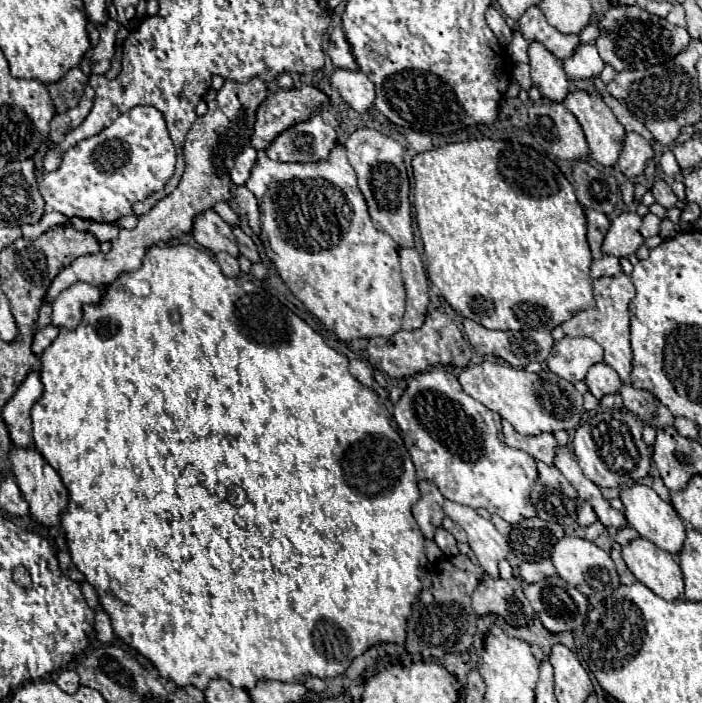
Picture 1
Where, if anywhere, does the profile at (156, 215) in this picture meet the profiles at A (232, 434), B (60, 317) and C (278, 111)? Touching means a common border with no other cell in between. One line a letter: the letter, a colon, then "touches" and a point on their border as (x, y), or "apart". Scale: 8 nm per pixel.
A: touches (142, 260)
B: touches (74, 283)
C: touches (255, 117)

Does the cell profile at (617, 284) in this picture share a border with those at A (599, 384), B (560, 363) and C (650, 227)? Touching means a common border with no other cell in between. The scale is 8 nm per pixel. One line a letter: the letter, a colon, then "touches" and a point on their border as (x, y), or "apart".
A: touches (615, 370)
B: touches (592, 339)
C: apart

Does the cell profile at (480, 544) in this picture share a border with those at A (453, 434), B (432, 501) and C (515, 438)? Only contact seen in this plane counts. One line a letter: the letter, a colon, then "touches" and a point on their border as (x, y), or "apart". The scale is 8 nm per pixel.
A: touches (460, 503)
B: touches (443, 509)
C: apart

